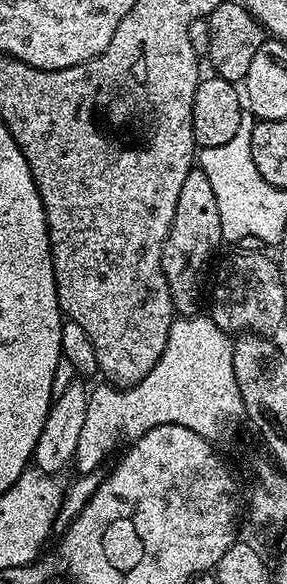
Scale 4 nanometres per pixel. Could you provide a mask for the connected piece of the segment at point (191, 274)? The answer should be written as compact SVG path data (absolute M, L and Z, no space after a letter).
M196 166L181 186L181 198L177 198L173 226L163 247L163 273L169 282L175 310L180 317L193 316L200 311L199 283L203 280L203 271L206 270L215 247L222 240L221 214L217 214L217 197L213 195L213 185L209 178L205 178L203 169Z

